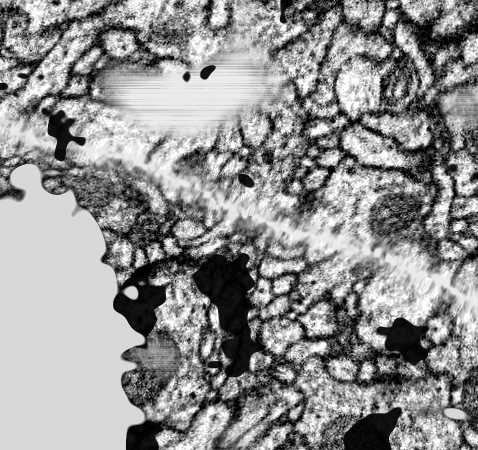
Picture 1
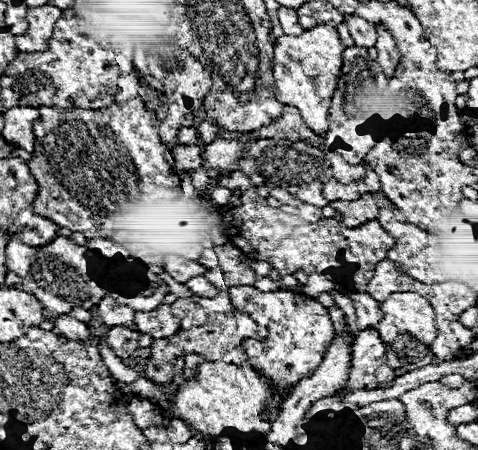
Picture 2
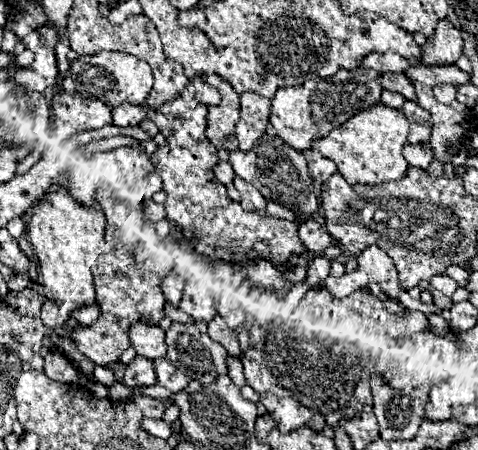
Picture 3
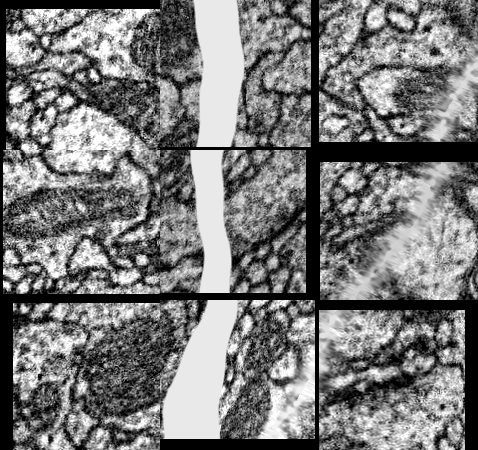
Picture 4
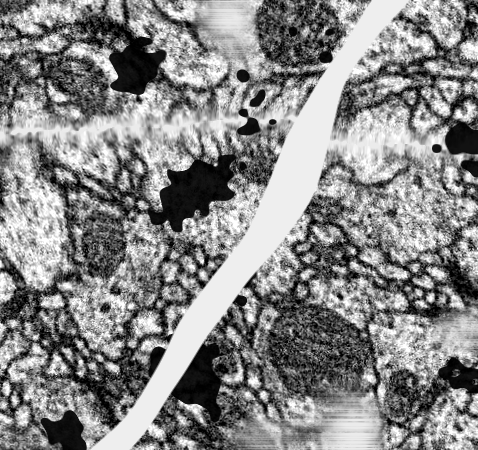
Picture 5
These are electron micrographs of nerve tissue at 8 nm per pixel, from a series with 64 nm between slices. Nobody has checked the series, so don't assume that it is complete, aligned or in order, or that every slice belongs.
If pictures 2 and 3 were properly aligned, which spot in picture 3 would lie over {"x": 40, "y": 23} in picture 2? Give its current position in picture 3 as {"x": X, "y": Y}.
{"x": 457, "y": 389}

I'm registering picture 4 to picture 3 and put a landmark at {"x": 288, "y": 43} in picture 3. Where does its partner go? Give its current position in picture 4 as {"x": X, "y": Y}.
{"x": 160, "y": 30}

